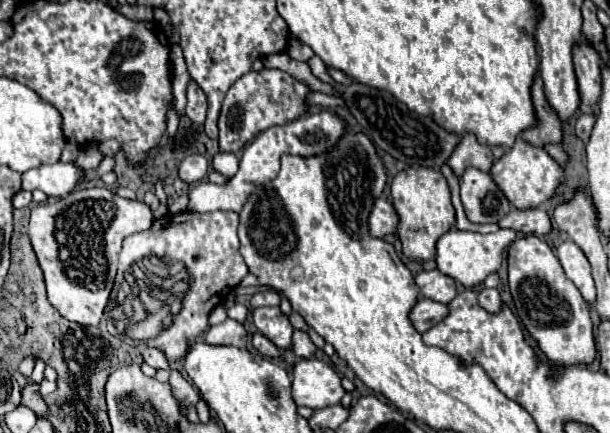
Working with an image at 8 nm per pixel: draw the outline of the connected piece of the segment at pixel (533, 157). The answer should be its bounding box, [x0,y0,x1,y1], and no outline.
[490,138,564,210]

